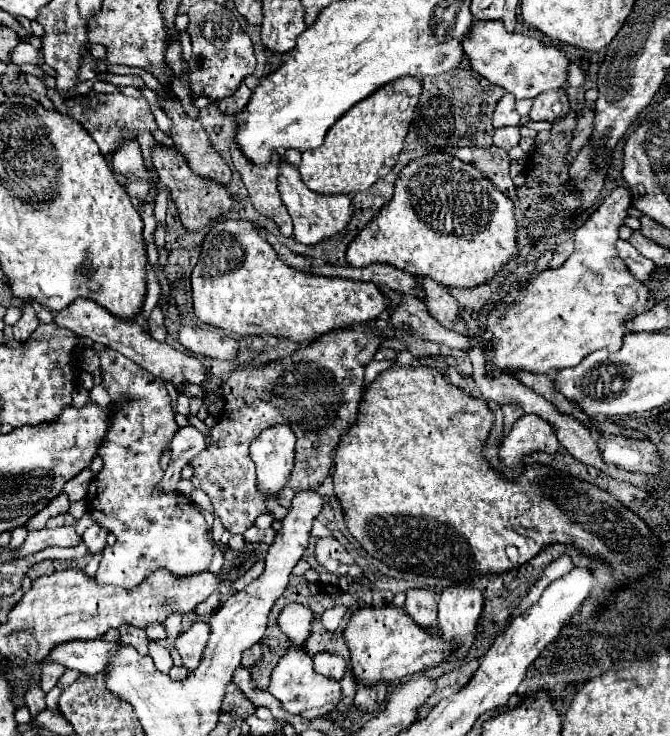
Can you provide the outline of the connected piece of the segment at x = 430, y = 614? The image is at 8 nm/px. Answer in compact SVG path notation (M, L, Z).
M409 589L405 611L413 617L415 623L425 627L431 633L439 633L437 629L437 595L431 589Z

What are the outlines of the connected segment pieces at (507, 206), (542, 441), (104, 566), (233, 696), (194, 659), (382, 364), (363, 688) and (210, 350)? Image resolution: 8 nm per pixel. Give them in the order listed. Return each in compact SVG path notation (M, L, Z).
M429 153L409 161L401 169L391 201L349 243L347 263L353 267L389 263L413 275L431 277L445 287L475 287L493 277L505 261L517 255L515 239L517 227L513 217L513 201L495 189L475 165L449 153Z
M523 415L503 439L499 447L499 461L505 467L513 467L535 451L551 455L557 449L559 441L555 437L553 427L549 427L549 423L545 423L537 415Z
M117 351L101 353L101 373L103 385L113 401L117 393L135 397L117 407L109 439L105 439L105 447L99 451L103 469L91 481L95 491L87 491L89 515L97 525L117 537L113 547L103 549L95 581L99 585L133 589L159 569L179 577L207 571L213 561L213 543L205 517L181 491L163 491L159 487L163 479L159 455L169 447L179 429L163 381L141 371L141 367Z
M229 683L227 685L227 693L225 693L225 699L223 699L223 705L221 705L223 711L233 711L233 713L241 713L243 719L255 711L253 703L249 703L249 699L245 699L245 695L233 685Z
M197 619L187 631L183 631L177 641L175 647L179 651L179 655L183 657L183 665L187 669L195 669L201 663L203 657L203 649L207 647L209 641L209 623Z
M373 360L373 361L371 361L365 368L365 373L364 373L365 383L363 383L362 395L364 394L364 391L367 387L367 385L369 385L369 383L374 381L375 378L377 377L377 375L379 375L379 373L381 373L381 371L385 371L385 369L388 369L389 367L391 367L393 365L394 365L394 360L384 360L384 361Z
M379 681L379 683L373 683L373 685L359 683L357 693L355 693L355 705L359 709L371 713L371 711L379 709L381 701L385 699L385 693L387 693L387 683L385 681Z
M181 327L179 329L179 343L203 357L213 359L233 359L237 355L237 341L235 337L227 333L219 333L215 329L203 329L203 327Z

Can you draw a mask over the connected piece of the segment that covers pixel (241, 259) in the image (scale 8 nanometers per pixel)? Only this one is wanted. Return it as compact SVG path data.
M221 221L211 227L203 239L199 261L191 273L193 287L193 309L199 321L237 333L237 335L275 335L287 337L299 343L309 343L315 337L327 333L329 329L347 327L351 323L363 323L375 319L389 307L385 295L377 289L375 283L339 279L339 277L321 277L297 271L279 259L275 249L259 237L251 221Z

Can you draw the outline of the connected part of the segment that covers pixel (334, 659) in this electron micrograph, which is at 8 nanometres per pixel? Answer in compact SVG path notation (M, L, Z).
M321 651L313 657L315 661L315 671L325 675L325 677L331 677L331 679L341 679L345 669L347 669L347 663L343 657L335 655L335 653L329 653L329 651Z

